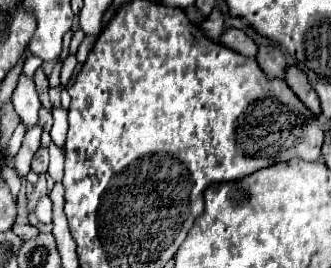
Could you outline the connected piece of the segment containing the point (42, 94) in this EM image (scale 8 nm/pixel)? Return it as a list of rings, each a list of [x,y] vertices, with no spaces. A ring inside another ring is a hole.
[[[41,68],[35,72],[33,80],[35,80],[35,86],[37,86],[37,94],[39,94],[41,106],[43,106],[43,108],[47,108],[47,110],[49,110],[49,108],[53,108],[53,106],[51,106],[51,102],[49,102],[49,96],[47,96],[49,82],[47,82],[47,76],[43,74],[43,70],[41,70]]]

